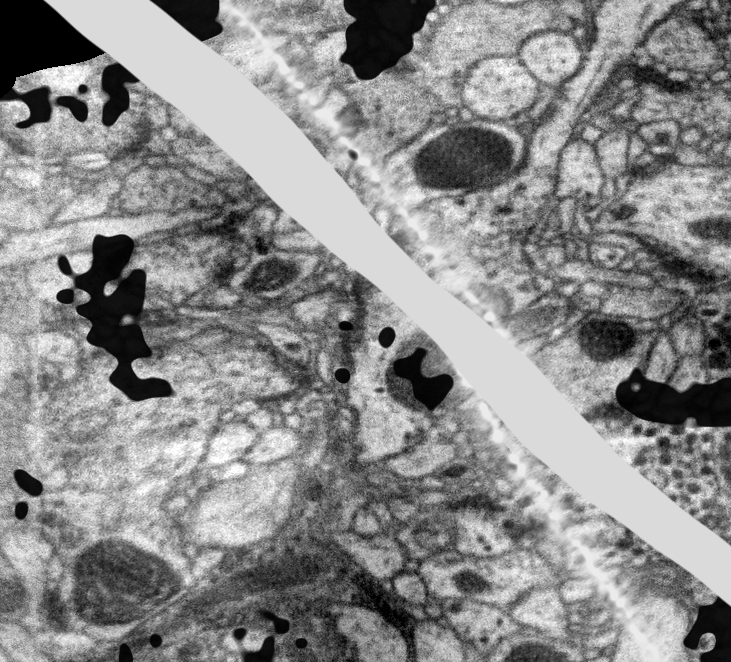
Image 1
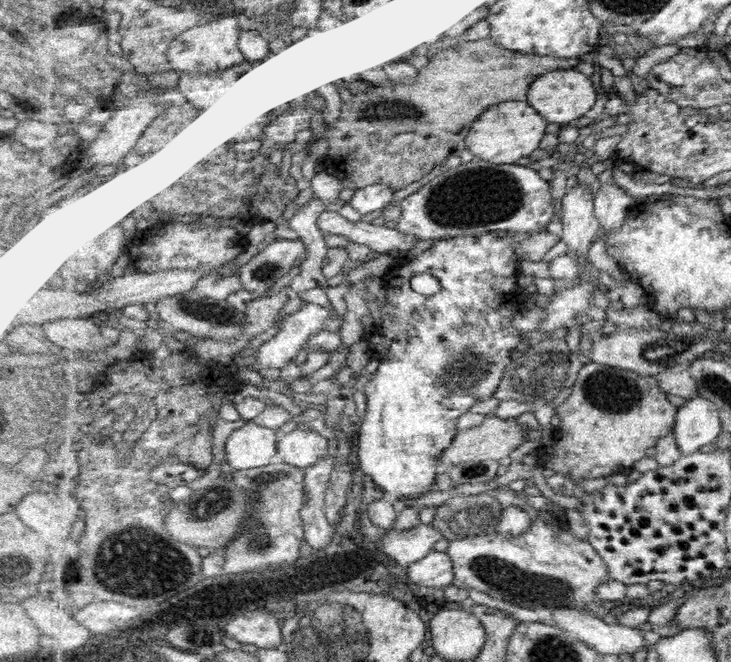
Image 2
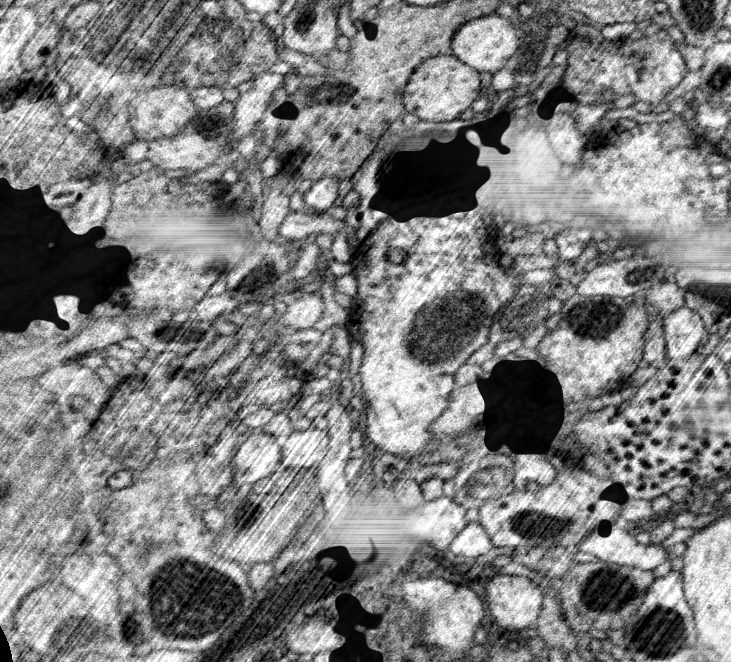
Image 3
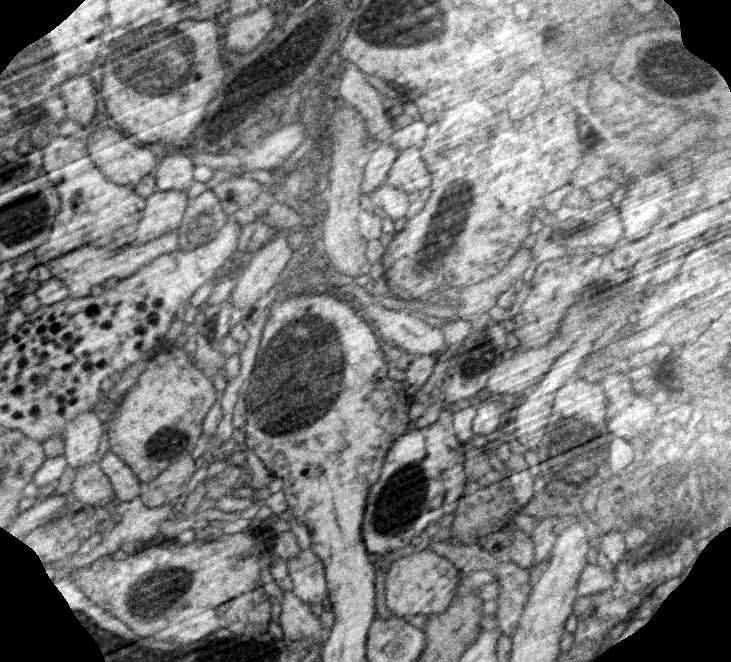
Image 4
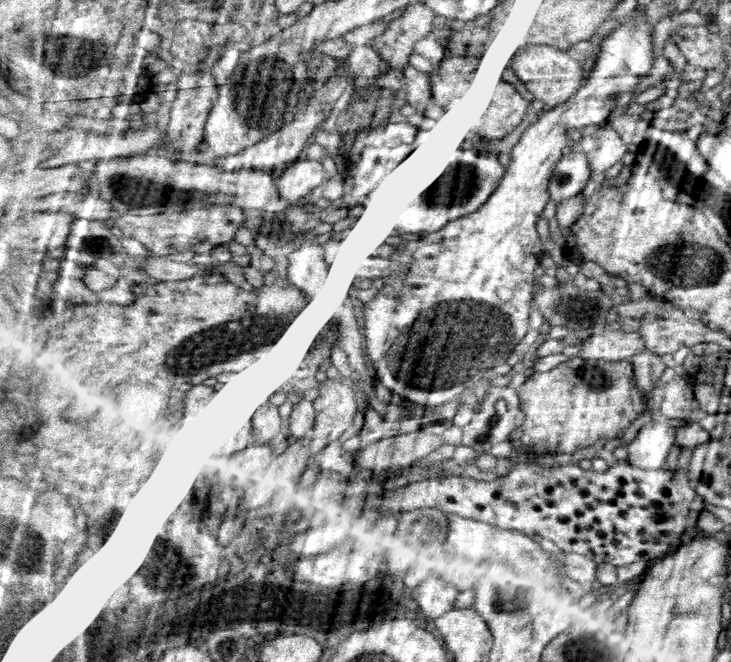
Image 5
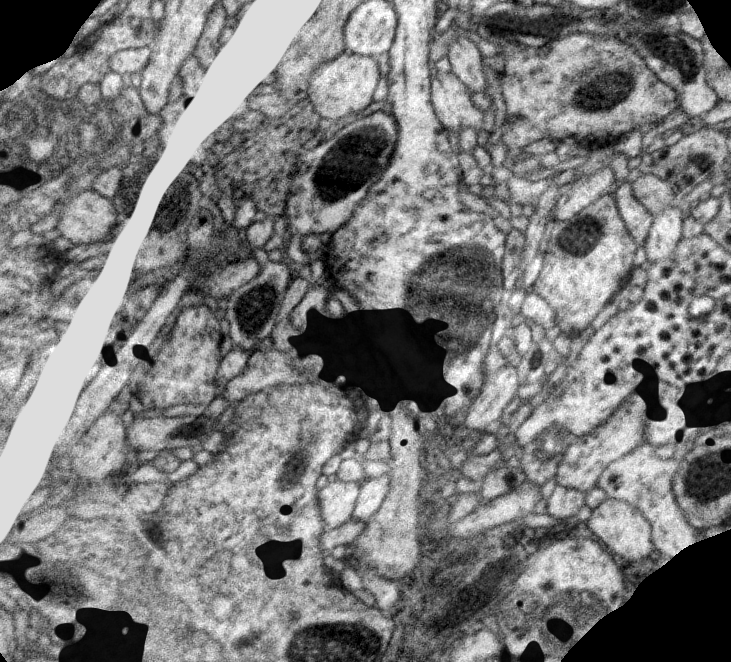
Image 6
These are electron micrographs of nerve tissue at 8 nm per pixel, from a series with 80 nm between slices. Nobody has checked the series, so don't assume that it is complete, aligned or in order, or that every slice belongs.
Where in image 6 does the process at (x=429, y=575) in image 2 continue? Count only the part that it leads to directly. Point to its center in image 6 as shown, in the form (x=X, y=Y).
(x=564, y=503)

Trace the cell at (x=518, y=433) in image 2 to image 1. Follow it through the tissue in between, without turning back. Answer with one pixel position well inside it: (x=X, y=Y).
(x=426, y=459)

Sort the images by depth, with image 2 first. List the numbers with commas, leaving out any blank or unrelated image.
2, 3, 1, 6, 4, 5

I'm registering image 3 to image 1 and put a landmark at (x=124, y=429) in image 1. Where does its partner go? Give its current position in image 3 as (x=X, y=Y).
(x=160, y=447)

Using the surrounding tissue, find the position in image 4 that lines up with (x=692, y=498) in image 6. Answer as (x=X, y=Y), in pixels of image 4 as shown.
(x=45, y=191)

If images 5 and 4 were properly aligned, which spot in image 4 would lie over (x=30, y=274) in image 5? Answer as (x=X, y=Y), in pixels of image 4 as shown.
(x=624, y=162)

